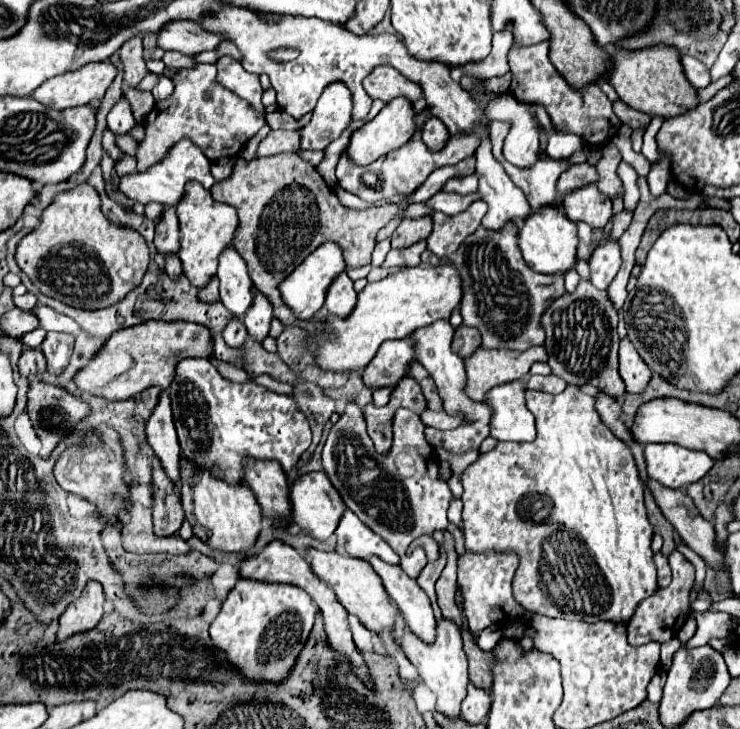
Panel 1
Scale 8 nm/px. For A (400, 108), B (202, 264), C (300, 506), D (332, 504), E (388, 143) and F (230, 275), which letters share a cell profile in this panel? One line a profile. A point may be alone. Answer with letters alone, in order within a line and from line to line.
A E
B
C D
F

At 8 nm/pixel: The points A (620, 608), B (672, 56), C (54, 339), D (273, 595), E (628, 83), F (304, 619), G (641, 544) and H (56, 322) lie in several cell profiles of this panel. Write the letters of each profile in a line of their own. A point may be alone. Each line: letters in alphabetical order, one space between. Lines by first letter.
A G
B E
C
D F
H

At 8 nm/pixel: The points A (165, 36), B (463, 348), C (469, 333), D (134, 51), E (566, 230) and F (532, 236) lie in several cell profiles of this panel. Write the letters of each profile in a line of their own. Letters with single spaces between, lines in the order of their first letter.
A
B C
D
E F

